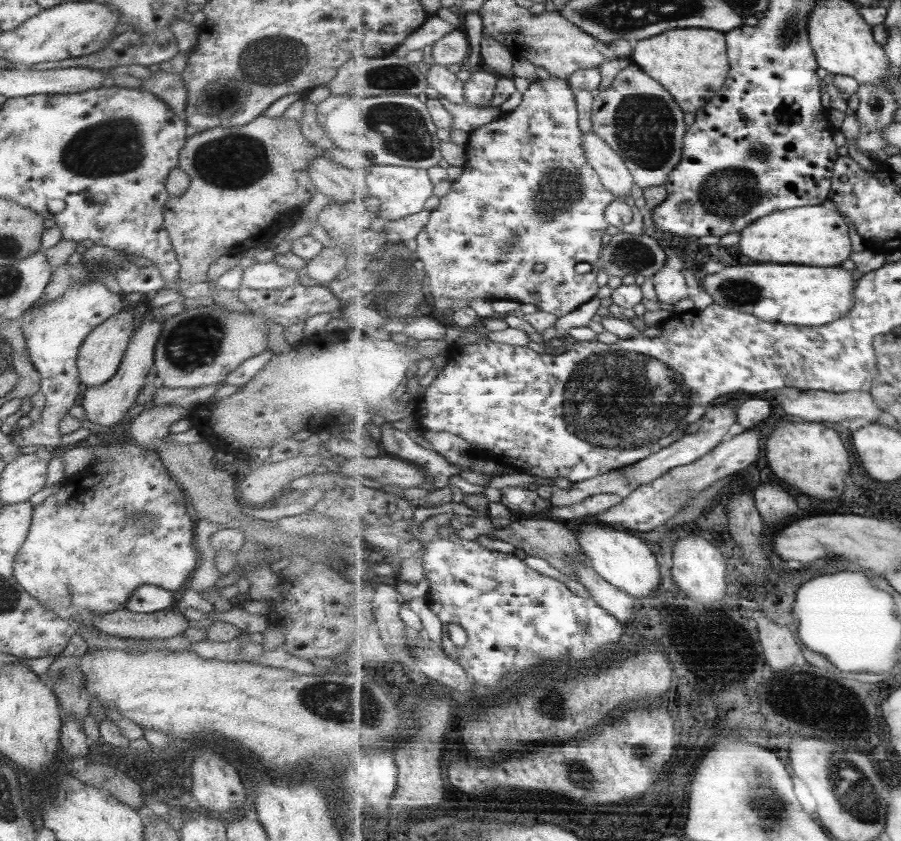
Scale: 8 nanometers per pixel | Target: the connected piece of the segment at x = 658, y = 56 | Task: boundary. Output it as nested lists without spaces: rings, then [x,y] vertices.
[[[677,28],[640,40],[633,58],[619,58],[603,64],[600,91],[612,88],[618,75],[634,63],[641,65],[650,76],[661,81],[686,112],[695,114],[706,107],[708,100],[720,94],[733,70],[727,33],[709,28]]]

